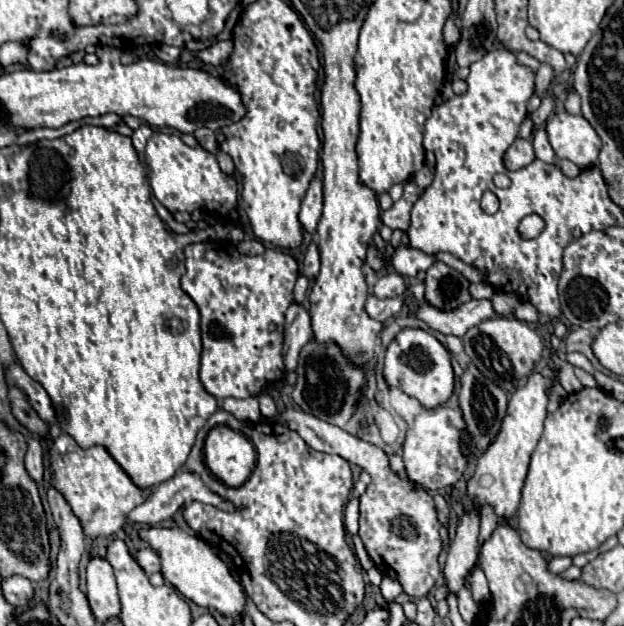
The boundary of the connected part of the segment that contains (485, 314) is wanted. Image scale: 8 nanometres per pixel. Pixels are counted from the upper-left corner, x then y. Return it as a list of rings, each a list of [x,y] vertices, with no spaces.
[[[470,300],[456,308],[456,312],[440,312],[440,308],[432,308],[428,302],[420,304],[416,310],[416,318],[426,322],[432,330],[454,334],[458,338],[462,338],[468,328],[480,324],[480,320],[488,320],[492,316],[496,316],[496,312],[490,300]]]

